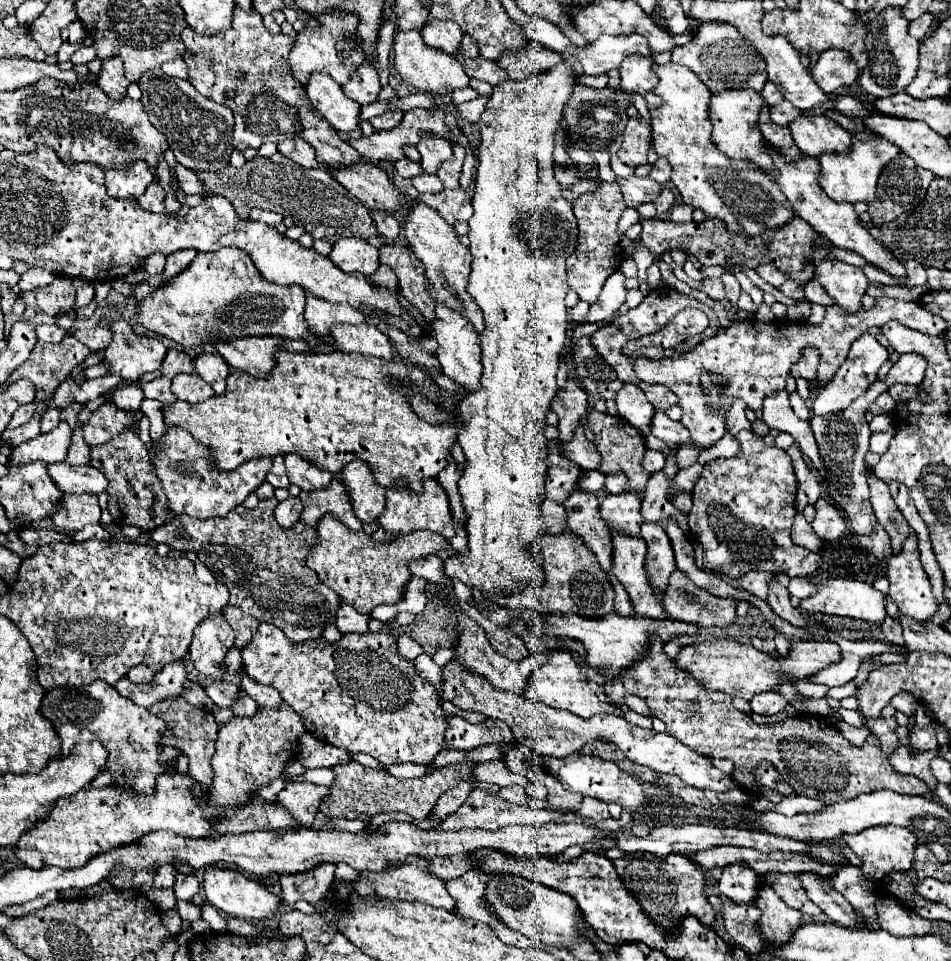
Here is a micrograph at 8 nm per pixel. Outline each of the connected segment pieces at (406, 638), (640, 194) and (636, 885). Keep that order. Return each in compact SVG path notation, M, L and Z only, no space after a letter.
M401 634L399 638L399 654L407 660L415 660L419 654L423 654L423 648L409 636L409 634Z
M629 176L623 178L623 198L629 208L637 208L639 204L653 202L661 194L661 184L653 182L651 178L637 178Z
M627 854L621 860L613 860L613 864L623 884L659 926L673 930L687 914L697 916L697 920L705 926L711 926L711 922L715 922L717 914L703 894L703 870L689 858L679 854L669 854L665 858L655 858L655 854Z

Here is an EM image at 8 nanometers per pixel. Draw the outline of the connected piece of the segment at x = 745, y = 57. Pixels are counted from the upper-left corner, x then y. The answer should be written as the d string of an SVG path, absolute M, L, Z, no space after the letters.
M701 24L695 40L691 40L683 46L675 46L671 54L673 54L675 64L683 64L683 66L691 68L711 92L719 92L719 90L725 90L725 88L763 90L763 86L767 82L763 58L729 24L723 24L723 26Z

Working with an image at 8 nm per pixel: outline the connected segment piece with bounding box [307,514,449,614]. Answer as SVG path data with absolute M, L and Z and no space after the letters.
M325 514L319 518L317 544L307 554L307 566L319 576L323 584L335 590L345 602L349 602L359 614L371 614L379 604L397 604L403 598L403 586L409 582L409 560L425 558L439 550L449 550L447 540L441 534L429 530L415 530L403 538L391 542L375 542L363 530L353 532L349 526Z

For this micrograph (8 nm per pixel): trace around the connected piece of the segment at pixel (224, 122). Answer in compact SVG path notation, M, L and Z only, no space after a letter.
M147 70L137 84L143 92L141 102L149 114L151 124L167 138L177 162L195 172L215 172L229 164L229 156L233 152L231 134L235 122L233 112L227 106L203 98L187 80L169 78L163 70Z

